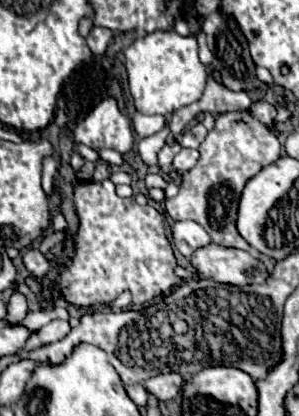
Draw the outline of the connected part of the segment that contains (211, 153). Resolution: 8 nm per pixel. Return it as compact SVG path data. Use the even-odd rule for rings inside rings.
M227 112L215 120L215 128L199 146L199 154L197 164L183 172L179 194L165 200L169 216L173 220L193 220L201 224L219 246L251 250L235 226L237 204L247 180L279 158L281 144L277 136L249 112Z

